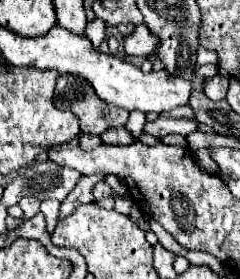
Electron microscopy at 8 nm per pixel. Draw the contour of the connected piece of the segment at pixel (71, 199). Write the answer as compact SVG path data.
M105 174L83 176L81 182L73 188L73 192L69 192L69 196L61 202L61 214L59 214L59 218L61 218L61 216L69 216L77 206L91 202L91 200L93 200L93 196L91 196L91 188L93 188L99 180L103 180L103 176L105 176Z

